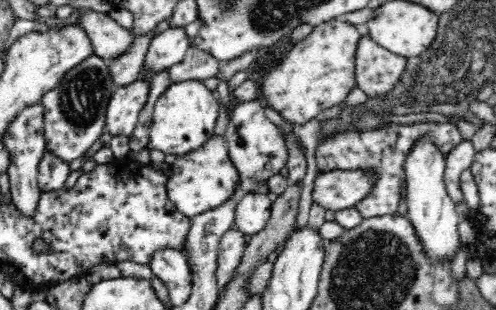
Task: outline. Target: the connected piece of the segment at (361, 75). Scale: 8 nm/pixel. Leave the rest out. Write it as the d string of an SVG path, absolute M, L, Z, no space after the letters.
M366 33L362 34L358 42L355 64L355 84L357 87L365 92L367 98L384 99L394 90L394 87L400 84L400 80L402 80L402 76L406 74L406 68L408 68L408 59L395 55L386 48L379 46Z

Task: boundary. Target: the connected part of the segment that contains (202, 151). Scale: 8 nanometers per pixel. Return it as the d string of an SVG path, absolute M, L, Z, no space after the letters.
M214 134L201 147L186 155L178 156L170 165L172 176L167 182L167 193L176 210L184 216L192 218L218 208L229 201L236 192L241 176L230 158L230 150L226 148L224 138L226 138L224 135Z

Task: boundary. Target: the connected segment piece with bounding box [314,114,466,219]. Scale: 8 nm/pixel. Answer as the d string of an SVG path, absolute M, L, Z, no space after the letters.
M448 114L444 122L420 122L413 125L399 125L389 123L371 130L360 130L355 126L348 126L342 130L332 132L328 137L319 136L316 153L314 154L316 166L319 171L372 171L374 182L370 192L355 204L363 218L375 216L396 215L400 200L404 198L406 188L405 162L412 148L428 136L432 143L445 156L452 148L463 142L457 122L466 120L459 114Z

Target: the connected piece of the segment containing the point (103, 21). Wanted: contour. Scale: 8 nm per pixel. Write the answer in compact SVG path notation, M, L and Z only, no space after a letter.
M91 9L81 10L83 15L80 17L76 26L83 28L85 34L89 36L90 43L93 47L94 55L103 58L105 60L116 58L116 56L122 55L133 44L135 34L124 30L122 26L118 26L108 14L102 14L102 12L95 12Z

